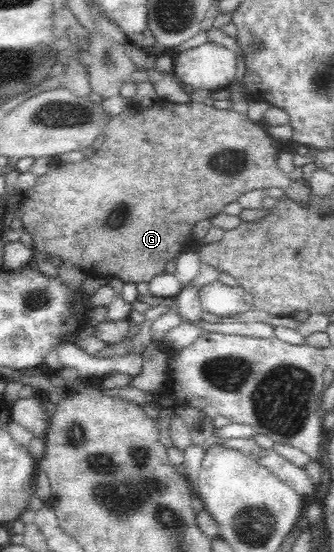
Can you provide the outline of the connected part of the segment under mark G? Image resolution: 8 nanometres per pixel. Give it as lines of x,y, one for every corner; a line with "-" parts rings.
156,98
148,108
135,111
130,108
112,116
104,136
102,150
88,160
52,166
46,174
37,176
32,188
21,192
22,230
30,234
34,253
26,265
37,267
40,260
58,256
82,267
92,280
105,274
124,283
150,282
165,272
170,260
191,246
192,227
196,222
223,212
224,206
244,193
274,187
281,188
298,203
307,203
309,199
308,181
292,181
277,167
278,150
263,122
253,122
231,108
218,109
198,101
176,104

